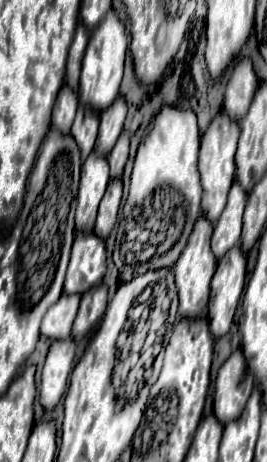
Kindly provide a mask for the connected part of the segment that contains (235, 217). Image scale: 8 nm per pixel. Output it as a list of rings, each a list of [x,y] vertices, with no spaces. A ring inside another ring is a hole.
[[[234,180],[228,192],[226,208],[220,214],[214,226],[214,234],[212,234],[212,252],[216,258],[222,258],[234,244],[238,244],[244,206],[246,206],[246,192],[240,188],[238,180]]]

